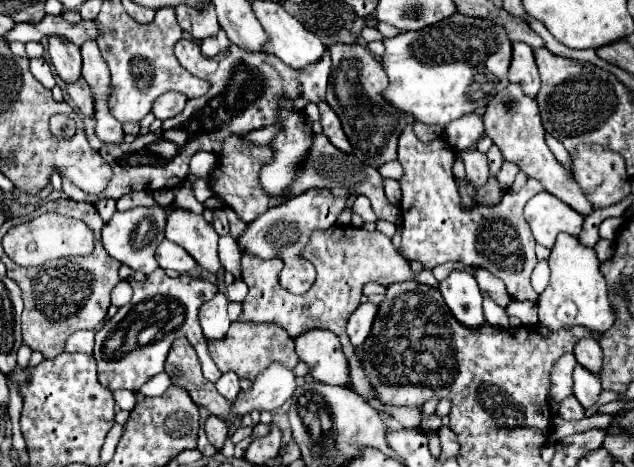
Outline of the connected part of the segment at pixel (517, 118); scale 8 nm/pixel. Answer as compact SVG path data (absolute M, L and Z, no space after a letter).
M510 82L504 88L504 92L496 94L488 102L482 120L484 120L486 136L490 136L492 142L500 148L500 152L502 152L506 162L514 162L528 178L536 178L544 186L546 192L554 194L556 198L560 198L562 202L572 206L582 216L588 216L592 212L592 204L584 198L584 194L580 192L578 184L566 174L562 164L550 152L550 148L546 144L546 138L544 138L546 132L544 132L542 122L540 122L540 112L538 112L536 98L524 96L520 84L512 84Z

